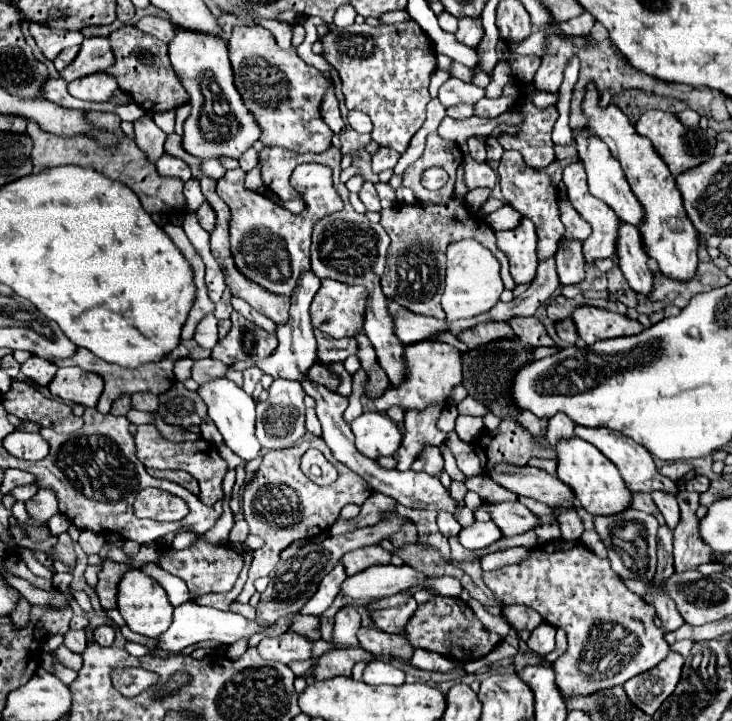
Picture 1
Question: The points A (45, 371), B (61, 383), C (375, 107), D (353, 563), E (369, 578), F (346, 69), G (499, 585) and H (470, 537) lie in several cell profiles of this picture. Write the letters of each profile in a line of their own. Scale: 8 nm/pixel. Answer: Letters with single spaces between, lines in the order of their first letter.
A
B
C F
D
E
G
H

